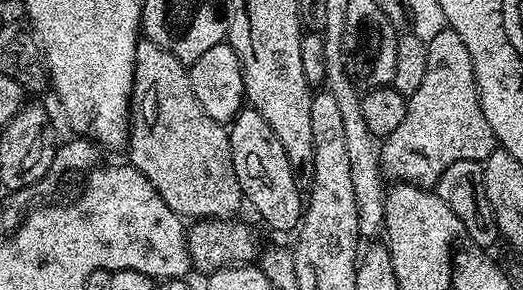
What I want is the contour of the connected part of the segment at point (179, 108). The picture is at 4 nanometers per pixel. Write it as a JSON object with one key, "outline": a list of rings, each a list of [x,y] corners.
{"outline":[[[146,37],[140,38],[135,54],[130,151],[130,166],[149,177],[165,205],[184,220],[230,220],[239,215],[239,206],[244,206],[237,169],[233,169],[228,128],[201,109],[188,68],[182,61]]]}

